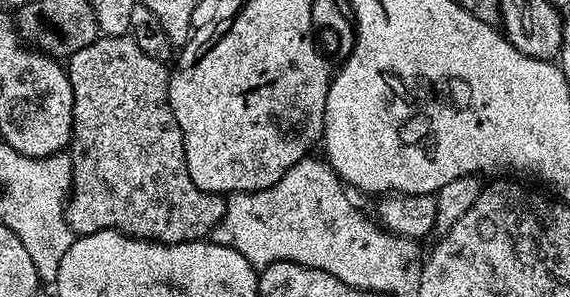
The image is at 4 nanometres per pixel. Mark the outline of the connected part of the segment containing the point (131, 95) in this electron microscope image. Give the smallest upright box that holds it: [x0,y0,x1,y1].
[64,35,225,244]

